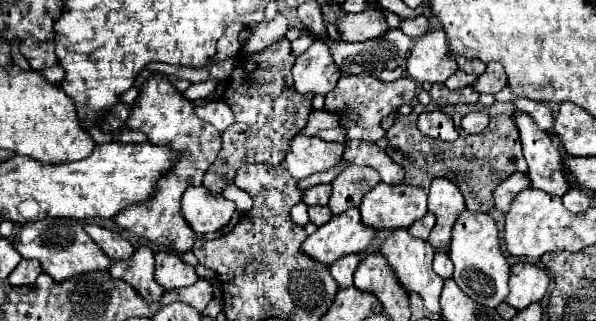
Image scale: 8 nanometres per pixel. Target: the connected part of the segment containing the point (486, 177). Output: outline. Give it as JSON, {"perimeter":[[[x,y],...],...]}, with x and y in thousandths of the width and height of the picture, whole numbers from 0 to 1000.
{"perimeter":[[[831,315],[814,346],[820,352],[820,389],[804,421],[780,421],[773,414],[767,439],[740,439],[723,433],[710,421],[700,402],[700,364],[703,352],[716,340],[710,327],[700,327],[696,346],[686,364],[663,371],[659,396],[649,408],[653,458],[649,477],[659,489],[663,508],[669,508],[680,526],[680,570],[683,576],[703,576],[710,589],[720,589],[723,564],[730,551],[750,551],[757,558],[777,601],[784,645],[790,657],[810,657],[820,664],[827,651],[827,589],[834,570],[847,564],[864,533],[884,533],[881,489],[874,477],[871,445],[871,408],[861,383],[861,321],[837,321]]]}

